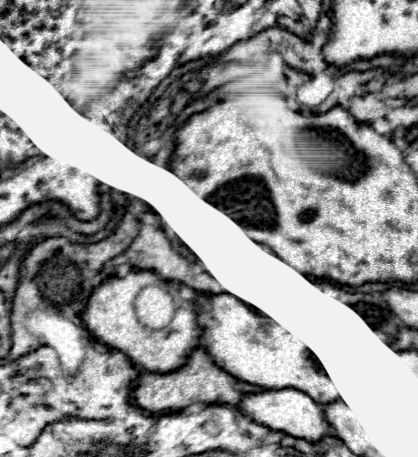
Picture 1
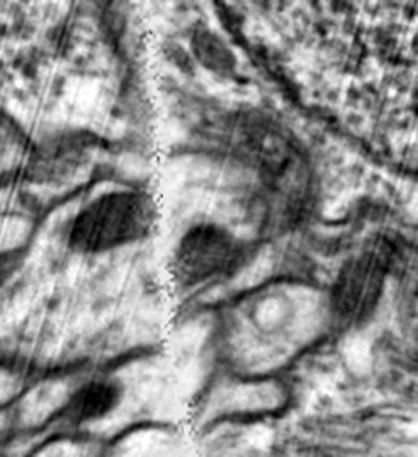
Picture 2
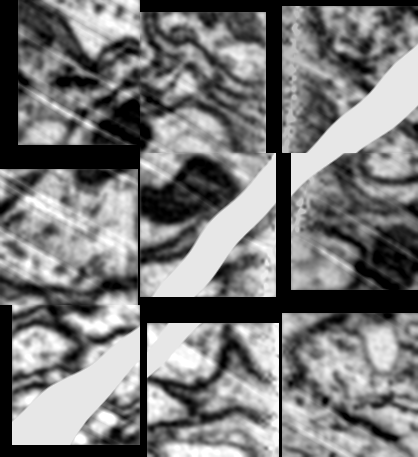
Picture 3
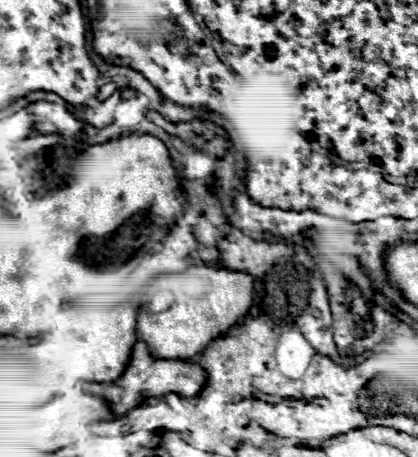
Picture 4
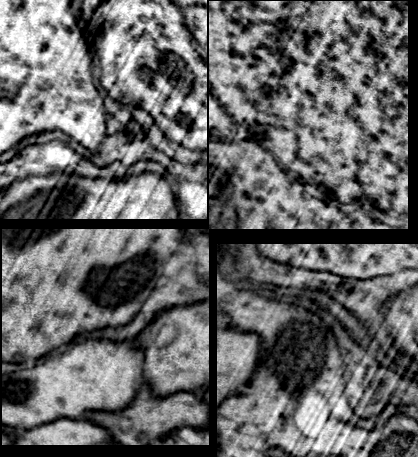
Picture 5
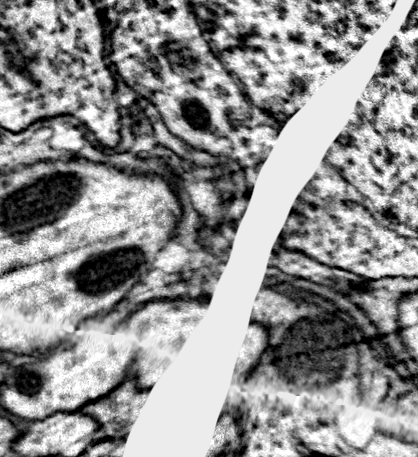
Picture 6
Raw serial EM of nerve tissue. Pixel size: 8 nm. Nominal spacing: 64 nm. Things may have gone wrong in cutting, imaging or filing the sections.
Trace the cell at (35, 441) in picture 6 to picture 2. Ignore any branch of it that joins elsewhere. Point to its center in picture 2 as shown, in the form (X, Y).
(144, 451)

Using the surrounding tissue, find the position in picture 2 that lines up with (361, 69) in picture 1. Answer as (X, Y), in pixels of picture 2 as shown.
(85, 140)

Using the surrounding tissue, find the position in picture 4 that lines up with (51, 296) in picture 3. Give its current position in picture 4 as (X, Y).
(0, 339)

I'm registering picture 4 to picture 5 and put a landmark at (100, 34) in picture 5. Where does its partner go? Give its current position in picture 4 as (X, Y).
(98, 0)

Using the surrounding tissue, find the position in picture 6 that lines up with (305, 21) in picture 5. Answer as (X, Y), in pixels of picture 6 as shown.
(346, 21)

